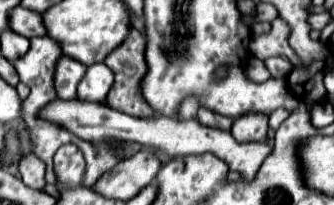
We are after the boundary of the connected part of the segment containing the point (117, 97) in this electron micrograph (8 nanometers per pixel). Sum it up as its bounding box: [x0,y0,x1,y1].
[104,29,154,117]

